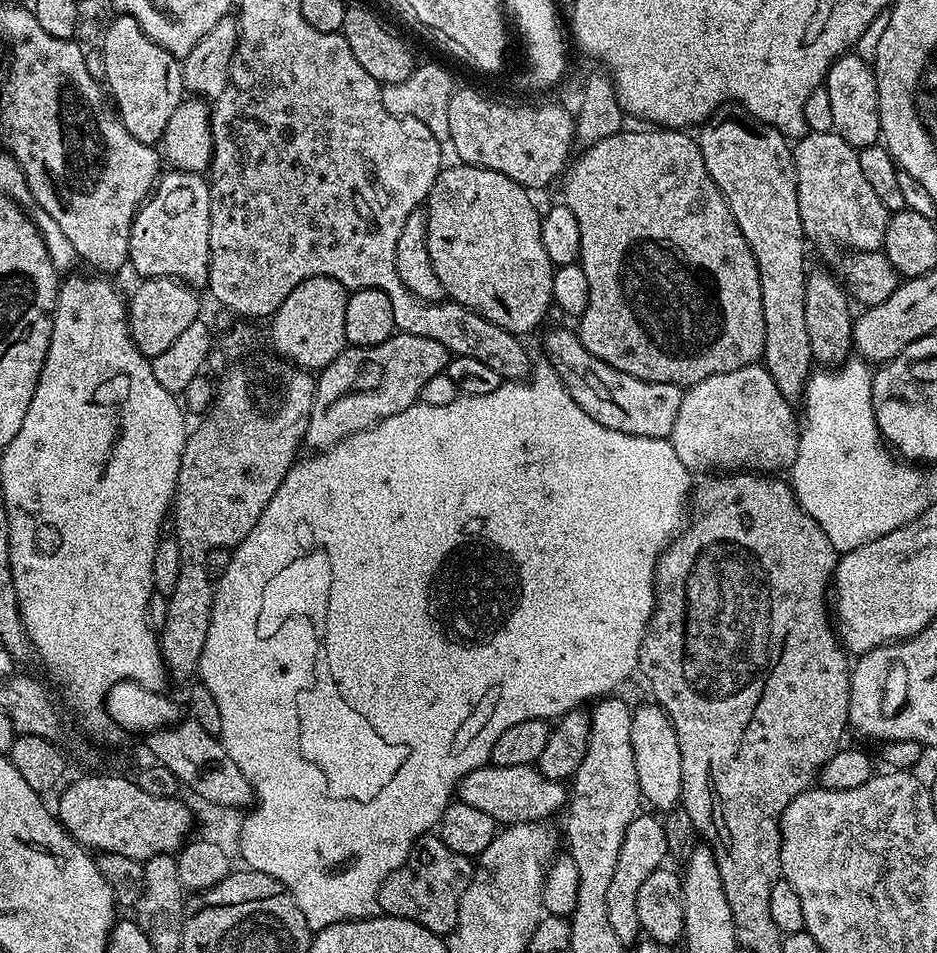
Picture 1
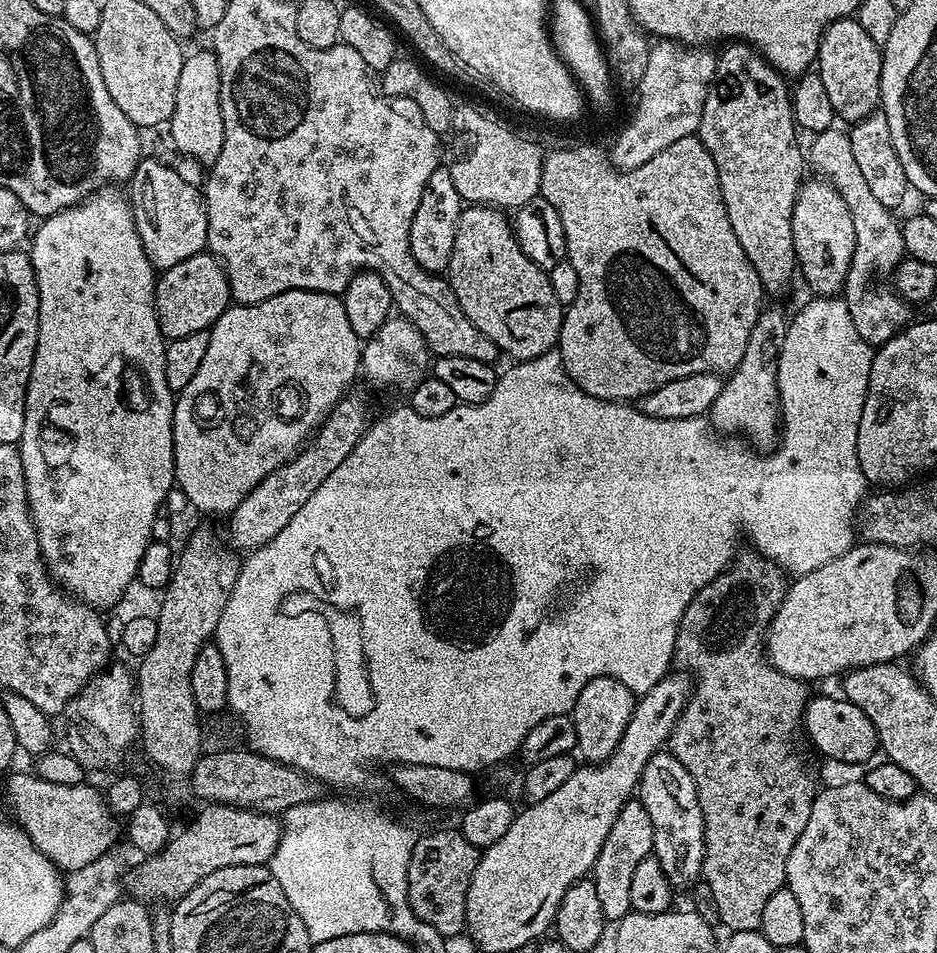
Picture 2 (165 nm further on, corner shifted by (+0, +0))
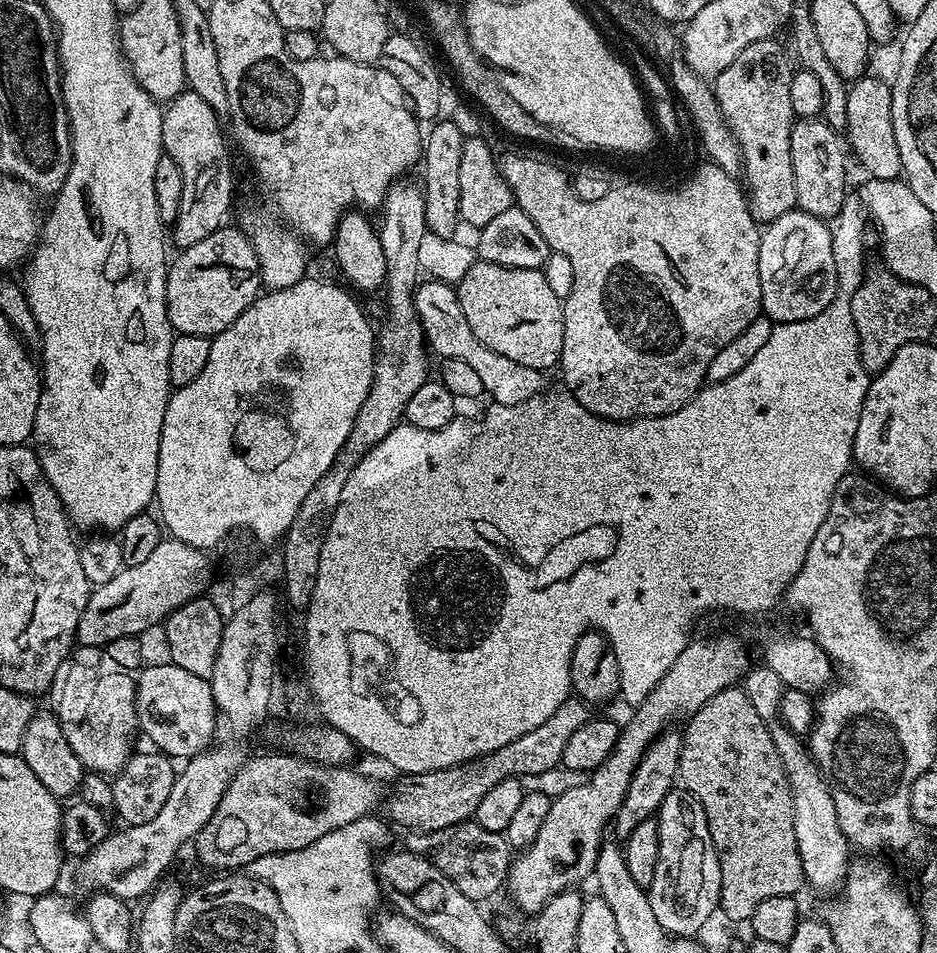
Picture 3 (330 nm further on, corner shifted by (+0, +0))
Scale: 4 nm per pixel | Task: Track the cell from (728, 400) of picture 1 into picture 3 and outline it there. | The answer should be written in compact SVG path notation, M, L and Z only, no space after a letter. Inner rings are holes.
M799 210L767 221L760 233L758 278L762 286L760 306L773 325L809 320L822 314L836 297L836 267L829 221Z

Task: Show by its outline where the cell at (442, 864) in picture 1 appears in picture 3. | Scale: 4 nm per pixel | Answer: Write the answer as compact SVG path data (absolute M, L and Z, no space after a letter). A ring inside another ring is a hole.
M475 819L463 820L454 826L446 826L442 830L433 832L409 831L404 840L403 847L407 851L426 857L466 898L477 902L484 902L487 896L492 896L496 891L503 889L508 877L510 867L510 849L503 832L482 830Z

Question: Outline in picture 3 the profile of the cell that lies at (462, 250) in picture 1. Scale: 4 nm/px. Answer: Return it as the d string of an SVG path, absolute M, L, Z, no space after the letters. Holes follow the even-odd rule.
M477 259L455 285L455 290L458 302L462 302L462 314L466 314L466 323L470 330L474 330L478 342L490 346L494 354L503 354L521 366L541 370L555 369L559 365L564 333L564 302L558 298L558 294L554 294L554 290L550 290L541 269L507 268L501 264Z

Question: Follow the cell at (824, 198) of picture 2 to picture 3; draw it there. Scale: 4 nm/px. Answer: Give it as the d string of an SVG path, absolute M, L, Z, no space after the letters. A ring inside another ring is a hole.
M797 119L793 123L790 158L793 163L795 200L799 211L812 213L820 219L835 219L848 198L843 151L845 152L845 149L839 135L823 119Z

